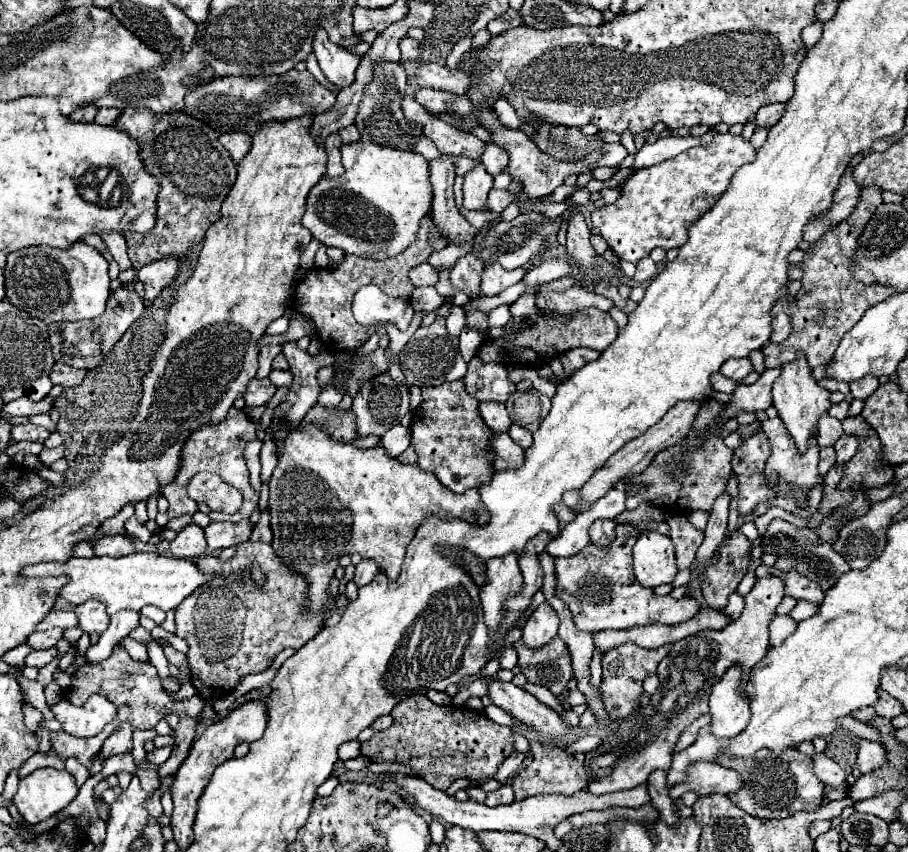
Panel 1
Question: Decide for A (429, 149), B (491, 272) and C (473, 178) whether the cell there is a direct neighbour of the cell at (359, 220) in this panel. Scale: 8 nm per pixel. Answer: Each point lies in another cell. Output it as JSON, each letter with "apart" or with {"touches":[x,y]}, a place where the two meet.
{"A":{"touches":[421,155]},"B":"apart","C":"apart"}

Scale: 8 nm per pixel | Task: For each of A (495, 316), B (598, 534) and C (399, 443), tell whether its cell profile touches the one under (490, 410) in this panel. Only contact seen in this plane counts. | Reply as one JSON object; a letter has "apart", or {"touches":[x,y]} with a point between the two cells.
{"A":"apart","B":"apart","C":"apart"}

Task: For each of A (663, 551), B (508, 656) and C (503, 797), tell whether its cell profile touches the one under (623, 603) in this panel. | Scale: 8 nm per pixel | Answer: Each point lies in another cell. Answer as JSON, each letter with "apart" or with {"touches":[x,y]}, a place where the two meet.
{"A":{"touches":[632,566]},"B":"apart","C":"apart"}

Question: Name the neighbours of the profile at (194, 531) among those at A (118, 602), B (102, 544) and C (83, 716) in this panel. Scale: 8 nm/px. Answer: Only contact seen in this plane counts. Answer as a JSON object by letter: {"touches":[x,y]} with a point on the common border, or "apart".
{"A":{"touches":[181,558]},"B":"apart","C":"apart"}

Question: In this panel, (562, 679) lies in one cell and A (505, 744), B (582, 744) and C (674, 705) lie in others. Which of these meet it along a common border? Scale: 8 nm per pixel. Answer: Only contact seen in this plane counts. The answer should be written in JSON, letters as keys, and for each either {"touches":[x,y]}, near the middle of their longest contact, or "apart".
{"A":"apart","B":"apart","C":"apart"}

